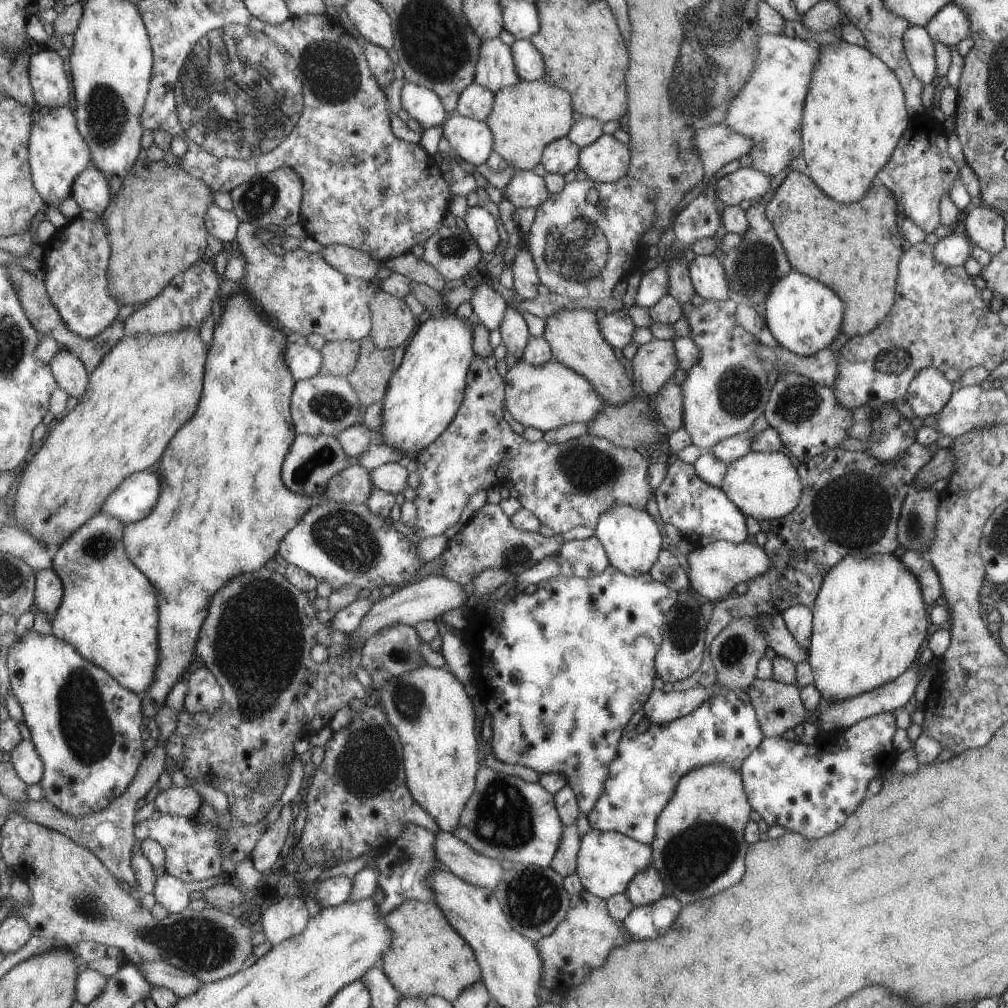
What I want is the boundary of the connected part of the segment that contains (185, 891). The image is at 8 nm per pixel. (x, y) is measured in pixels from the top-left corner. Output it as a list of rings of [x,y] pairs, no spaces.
[[[166,872],[156,882],[153,892],[157,902],[163,904],[170,913],[180,913],[189,902],[188,894],[193,891],[202,891],[214,884],[223,884],[225,876],[208,878],[204,881],[184,883],[176,876]]]

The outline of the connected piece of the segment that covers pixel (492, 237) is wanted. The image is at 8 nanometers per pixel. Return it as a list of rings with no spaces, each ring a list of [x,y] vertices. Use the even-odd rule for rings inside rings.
[[[475,205],[466,209],[467,212],[462,218],[466,224],[466,230],[473,237],[483,257],[488,259],[493,254],[499,240],[497,222],[485,207]]]

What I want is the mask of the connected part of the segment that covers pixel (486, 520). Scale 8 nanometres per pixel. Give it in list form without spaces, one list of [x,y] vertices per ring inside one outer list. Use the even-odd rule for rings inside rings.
[[[485,501],[474,515],[465,522],[444,546],[440,553],[440,574],[461,585],[469,584],[471,578],[482,570],[503,569],[508,575],[515,576],[542,558],[555,554],[565,542],[561,535],[554,533],[545,537],[537,531],[522,531],[512,525],[509,515],[501,509],[500,504]]]

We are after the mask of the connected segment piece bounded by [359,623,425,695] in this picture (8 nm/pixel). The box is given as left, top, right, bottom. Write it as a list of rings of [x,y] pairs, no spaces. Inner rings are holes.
[[[399,623],[375,633],[364,642],[361,652],[359,652],[359,665],[368,672],[374,695],[380,690],[380,686],[385,679],[408,673],[425,664],[423,658],[419,655],[420,643],[423,642],[421,642],[419,635],[412,626]]]

